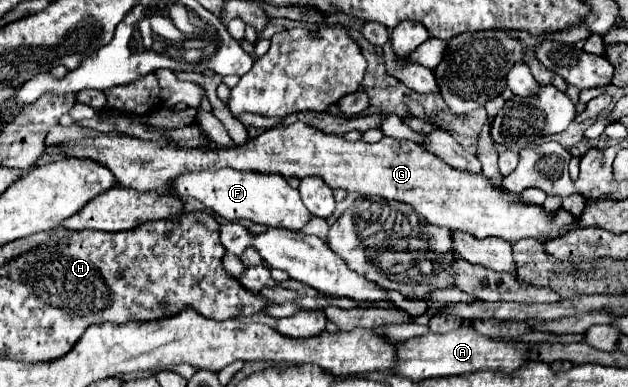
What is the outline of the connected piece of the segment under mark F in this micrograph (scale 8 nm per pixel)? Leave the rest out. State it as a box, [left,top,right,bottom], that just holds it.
[172,167,310,231]

